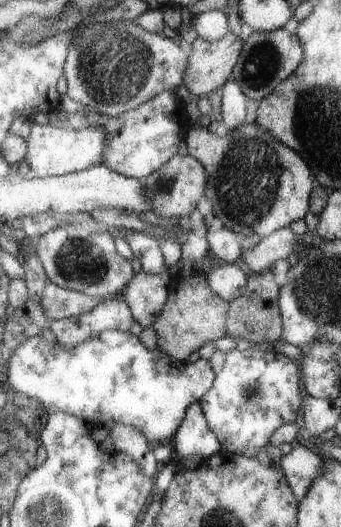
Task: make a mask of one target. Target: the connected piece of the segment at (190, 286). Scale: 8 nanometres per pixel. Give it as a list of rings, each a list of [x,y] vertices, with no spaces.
[[[202,275],[176,281],[176,287],[166,295],[166,303],[150,325],[156,333],[157,349],[170,355],[175,361],[187,361],[190,353],[199,350],[208,342],[224,336],[229,303],[210,292]]]

